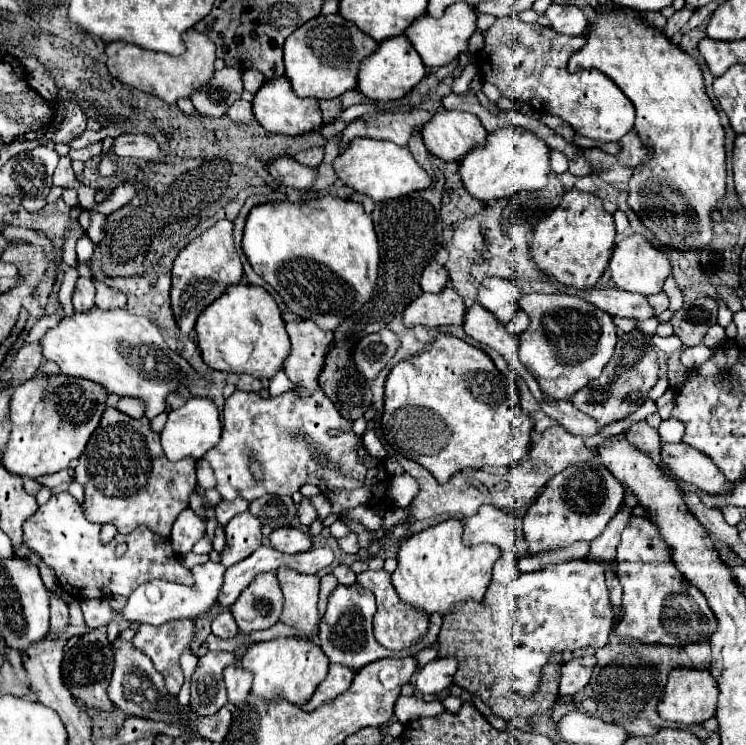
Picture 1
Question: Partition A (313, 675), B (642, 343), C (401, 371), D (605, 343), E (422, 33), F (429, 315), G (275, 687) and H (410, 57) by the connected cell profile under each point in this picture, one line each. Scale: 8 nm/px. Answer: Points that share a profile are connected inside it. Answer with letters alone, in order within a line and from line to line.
A G
B
C
D
E
F
H

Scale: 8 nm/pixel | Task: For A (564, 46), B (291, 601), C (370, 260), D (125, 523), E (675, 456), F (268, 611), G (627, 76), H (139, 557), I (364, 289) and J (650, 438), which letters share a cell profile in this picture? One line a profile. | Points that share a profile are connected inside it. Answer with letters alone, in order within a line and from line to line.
A
B
C I
D
E
F
G
H
J

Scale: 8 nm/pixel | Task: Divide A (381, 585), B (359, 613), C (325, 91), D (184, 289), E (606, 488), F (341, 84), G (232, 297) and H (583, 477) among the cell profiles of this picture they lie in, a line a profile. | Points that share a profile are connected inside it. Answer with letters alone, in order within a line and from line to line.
A
B
C F
D
E H
G

